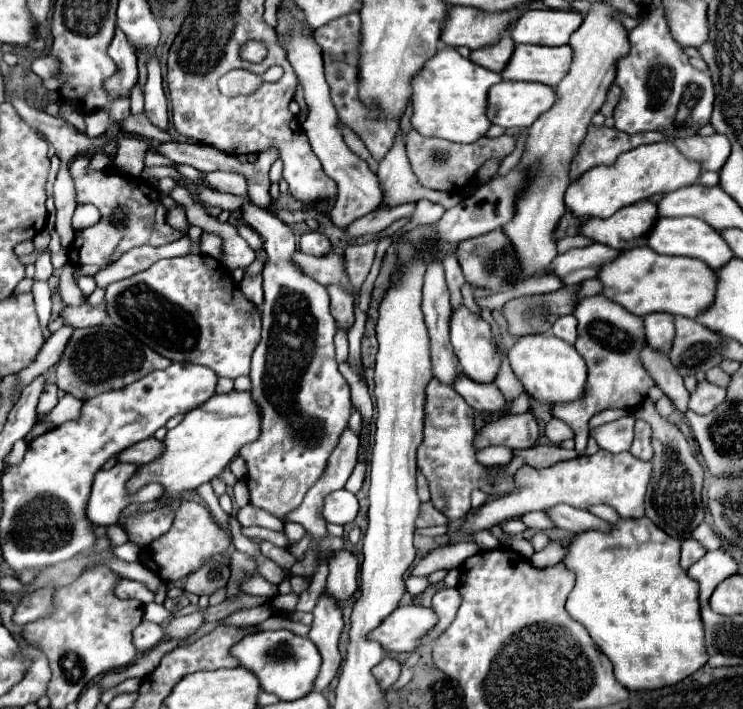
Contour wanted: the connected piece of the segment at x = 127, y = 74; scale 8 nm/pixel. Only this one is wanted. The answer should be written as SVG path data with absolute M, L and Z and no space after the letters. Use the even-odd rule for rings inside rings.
M116 29L116 35L108 47L108 53L112 61L116 63L116 73L104 81L104 91L108 93L110 99L120 99L120 97L130 97L132 87L138 81L138 69L136 69L136 55L132 45L128 43L126 35Z

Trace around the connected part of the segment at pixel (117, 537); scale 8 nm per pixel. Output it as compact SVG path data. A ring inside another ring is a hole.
M106 525L104 533L106 533L106 539L110 541L110 549L108 551L114 551L118 545L124 545L128 541L126 533L118 525Z

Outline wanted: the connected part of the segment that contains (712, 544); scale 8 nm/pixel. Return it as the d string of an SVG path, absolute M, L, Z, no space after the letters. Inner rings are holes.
M700 523L700 525L694 529L692 537L694 537L696 541L700 541L708 551L720 549L720 545L722 545L722 539L714 533L714 529L712 529L708 523Z

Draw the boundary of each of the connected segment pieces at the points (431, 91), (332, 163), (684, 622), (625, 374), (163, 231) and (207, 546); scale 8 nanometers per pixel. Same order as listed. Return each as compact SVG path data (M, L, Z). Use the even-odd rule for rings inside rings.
M438 49L438 53L428 59L422 71L412 79L412 129L424 137L440 137L454 143L472 143L484 137L490 127L490 121L486 117L486 93L500 81L500 73L472 63L456 49Z
M280 3L280 11L282 15L278 15L278 25L276 31L282 35L282 41L286 43L286 57L290 61L290 65L294 67L302 87L304 87L304 97L306 97L306 105L310 109L310 115L306 119L306 123L302 125L302 129L306 131L310 145L316 153L316 157L320 159L324 171L328 177L332 177L338 185L338 199L336 205L332 209L332 223L338 227L346 227L350 225L354 219L380 209L380 205L384 205L384 193L380 189L380 181L378 175L368 167L366 161L362 161L358 155L354 155L346 143L342 141L342 135L336 127L338 123L338 115L336 109L330 101L330 89L328 83L324 79L324 69L322 69L322 53L320 47L316 45L314 37L306 37L302 33L300 23L290 15L288 7L284 7L284 3ZM288 27L294 29L292 35L288 35Z
M648 517L620 519L610 533L586 531L576 535L570 543L564 563L576 573L576 589L568 595L566 611L586 627L594 643L612 661L616 679L628 691L676 685L708 661L704 649L704 625L700 621L698 585L686 575L678 561L680 541L652 525Z
M598 295L582 299L574 309L574 317L578 319L578 339L574 347L588 363L588 379L584 395L580 399L576 399L574 403L552 405L552 417L560 417L574 429L575 449L578 453L584 453L588 441L588 419L604 409L628 409L628 411L634 409L636 405L640 405L640 401L644 401L654 381L640 361L640 349L646 343L642 317L636 317L628 313L624 307ZM556 413L574 413L574 415L556 415Z
M78 157L70 163L70 175L74 179L76 187L76 201L78 203L90 203L100 209L100 221L92 227L76 231L76 241L74 249L78 253L76 263L78 265L98 265L98 267L108 267L114 263L124 251L138 247L138 245L152 245L160 247L172 241L178 241L184 237L184 231L178 231L166 223L166 209L156 203L158 201L158 191L154 193L152 185L146 185L138 179L120 175L120 173L104 173L112 169L102 169L102 171L88 171L92 157ZM122 209L124 211L124 221L120 227L114 223L114 211Z
M182 501L176 509L176 519L174 519L174 525L170 527L170 531L164 533L164 537L158 537L156 541L152 541L146 547L146 555L142 555L140 559L164 583L172 585L172 583L178 583L180 579L184 579L186 575L190 575L192 569L196 571L204 559L224 553L230 547L230 543L232 543L232 539L228 537L228 533L214 521L212 513L204 505L200 505L196 501Z

